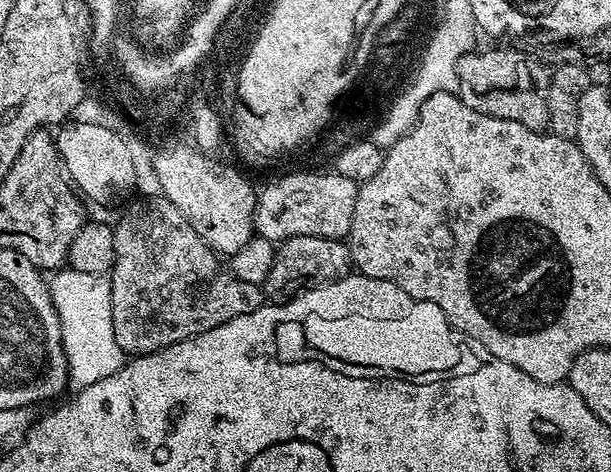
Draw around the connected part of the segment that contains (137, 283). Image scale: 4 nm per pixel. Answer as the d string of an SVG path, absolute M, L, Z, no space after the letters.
M155 197L140 198L137 202L130 203L125 208L124 215L114 222L116 259L110 271L110 308L114 340L118 340L118 348L122 348L128 356L158 352L169 344L170 337L175 337L177 341L191 340L198 329L202 332L217 330L234 320L234 316L246 316L246 312L254 312L266 302L263 289L235 278L226 269L225 263L224 266L220 263L223 262L221 255L200 239L198 232L190 228L190 220L186 220L186 216L182 216L182 212L178 212L178 208L174 208L168 198Z

